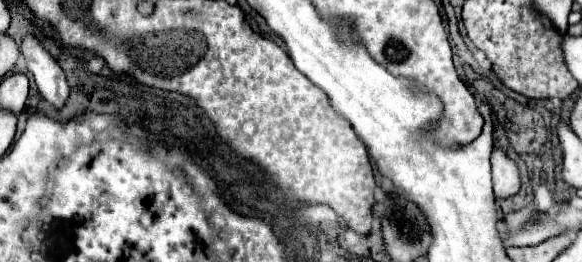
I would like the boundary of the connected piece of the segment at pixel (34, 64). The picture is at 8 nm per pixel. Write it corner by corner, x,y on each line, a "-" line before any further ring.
35,34
23,36
21,52
27,60
27,68
35,78
41,96
55,108
61,108
69,96
69,84
59,62
43,48
41,38

